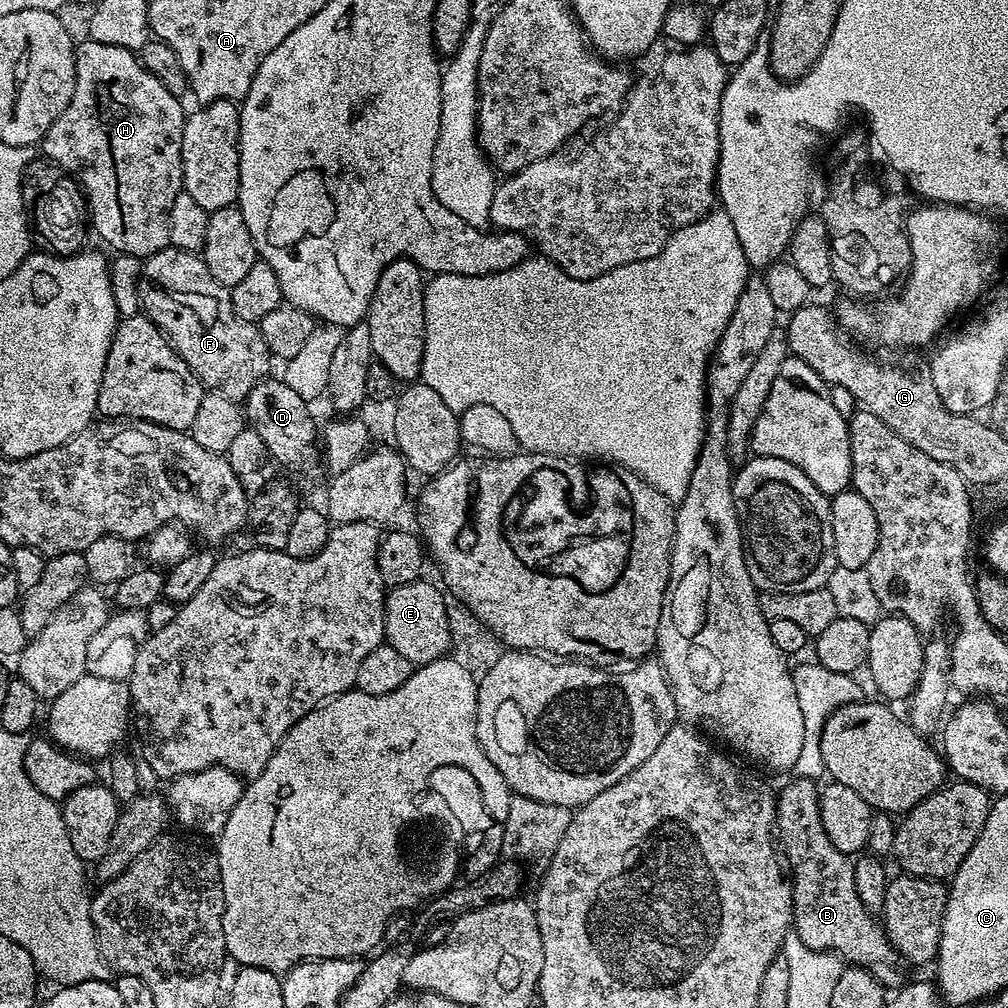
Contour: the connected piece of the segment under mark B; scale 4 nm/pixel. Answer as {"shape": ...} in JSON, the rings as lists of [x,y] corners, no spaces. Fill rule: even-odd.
{"shape":[[[792,780],[778,792],[775,831],[790,873],[794,934],[817,954],[835,954],[849,965],[864,968],[885,990],[900,988],[906,980],[905,965],[883,927],[863,909],[854,886],[853,861],[830,842],[822,826],[818,784]]]}

